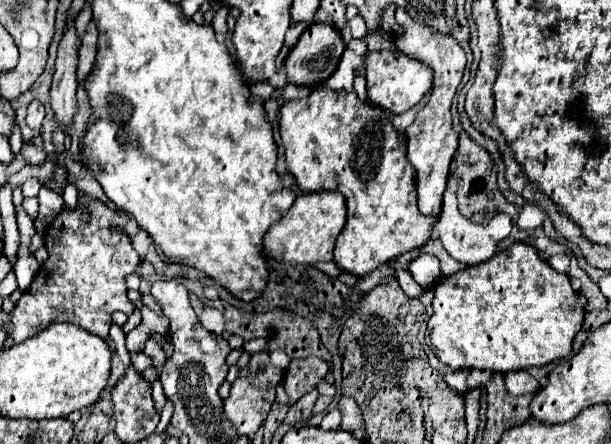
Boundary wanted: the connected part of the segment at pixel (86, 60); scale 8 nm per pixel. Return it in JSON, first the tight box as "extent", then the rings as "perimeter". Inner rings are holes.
{"extent":[78,21,96,83],"perimeter":[[[94,21],[88,25],[88,31],[82,39],[82,45],[80,45],[80,51],[78,51],[78,83],[84,83],[84,79],[88,77],[92,65],[94,65],[94,59],[96,59],[96,25]]]}

